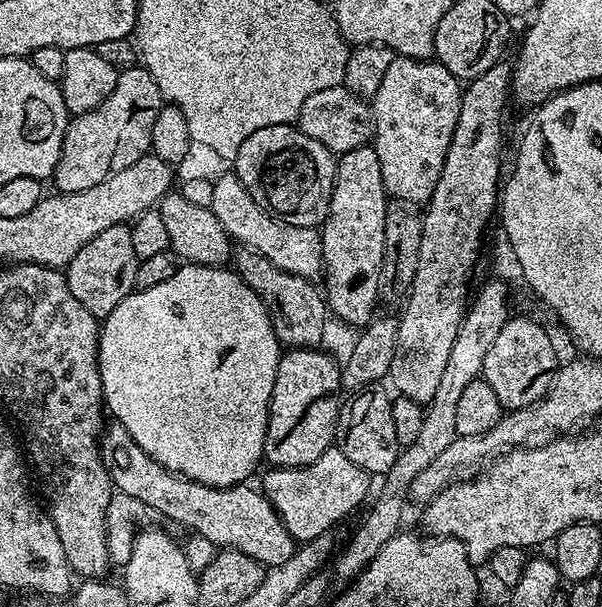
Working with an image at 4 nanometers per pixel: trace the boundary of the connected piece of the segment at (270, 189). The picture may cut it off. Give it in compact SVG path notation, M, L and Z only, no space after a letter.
M286 123L258 129L242 141L234 166L235 175L246 185L250 197L277 219L299 227L319 228L323 224L336 180L336 159L314 137L306 137L306 133Z

